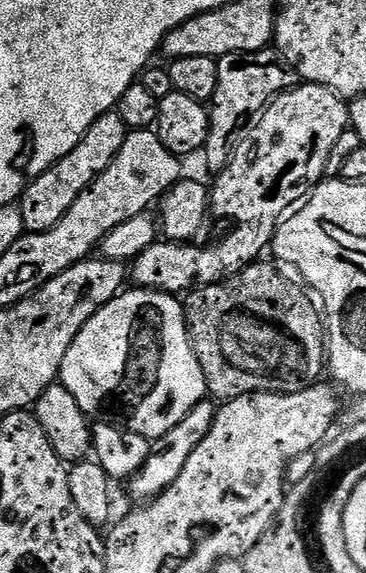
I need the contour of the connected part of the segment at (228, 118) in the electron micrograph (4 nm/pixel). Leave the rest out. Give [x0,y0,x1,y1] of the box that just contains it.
[202,47,301,174]

